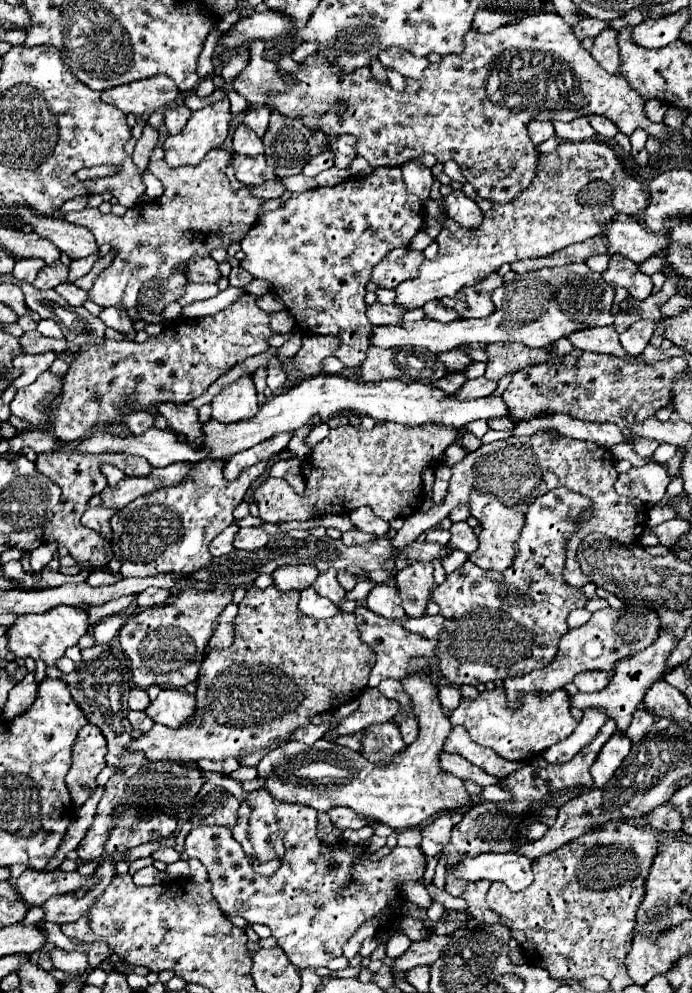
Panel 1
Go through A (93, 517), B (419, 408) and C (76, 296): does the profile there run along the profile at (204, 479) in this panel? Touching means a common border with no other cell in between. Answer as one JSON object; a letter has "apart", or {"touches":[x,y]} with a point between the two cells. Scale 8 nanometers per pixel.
{"A":{"touches":[110,524]},"B":{"touches":[219,458]},"C":"apart"}

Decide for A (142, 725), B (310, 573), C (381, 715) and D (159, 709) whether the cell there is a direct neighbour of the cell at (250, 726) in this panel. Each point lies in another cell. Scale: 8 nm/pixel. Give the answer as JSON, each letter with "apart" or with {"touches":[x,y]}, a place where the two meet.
{"A":{"touches":[150,729]},"B":{"touches":[286,591]},"C":{"touches":[362,692]},"D":{"touches":[181,723]}}

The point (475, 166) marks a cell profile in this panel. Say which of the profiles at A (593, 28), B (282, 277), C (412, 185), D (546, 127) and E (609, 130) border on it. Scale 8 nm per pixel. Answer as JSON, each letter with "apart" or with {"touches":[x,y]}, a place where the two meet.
{"A":{"touches":[575,33]},"B":{"touches":[388,166]},"C":{"touches":[408,160]},"D":{"touches":[527,129]},"E":{"touches":[607,118]}}

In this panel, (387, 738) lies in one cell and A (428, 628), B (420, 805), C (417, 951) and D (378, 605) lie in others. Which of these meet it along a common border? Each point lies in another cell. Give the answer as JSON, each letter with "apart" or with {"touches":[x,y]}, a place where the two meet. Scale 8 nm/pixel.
{"A":"apart","B":{"touches":[379,761]},"C":"apart","D":"apart"}

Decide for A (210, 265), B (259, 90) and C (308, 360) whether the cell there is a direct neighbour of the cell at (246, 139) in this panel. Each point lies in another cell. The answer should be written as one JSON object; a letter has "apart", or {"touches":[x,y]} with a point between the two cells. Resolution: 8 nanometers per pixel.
{"A":"apart","B":"apart","C":"apart"}

